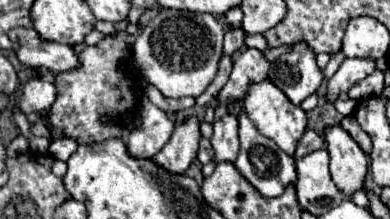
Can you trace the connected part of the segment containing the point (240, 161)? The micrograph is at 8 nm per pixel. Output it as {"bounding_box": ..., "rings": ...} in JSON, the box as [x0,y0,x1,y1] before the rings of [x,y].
{"bounding_box":[234,112,296,198],"rings":[[[244,112],[238,116],[238,120],[240,120],[240,154],[238,154],[236,162],[234,162],[234,166],[262,196],[266,196],[266,198],[282,196],[286,186],[296,182],[294,158],[288,156],[286,152],[282,152],[274,144],[274,140],[270,140],[266,136],[258,136],[256,126],[250,122],[250,118]]]}

